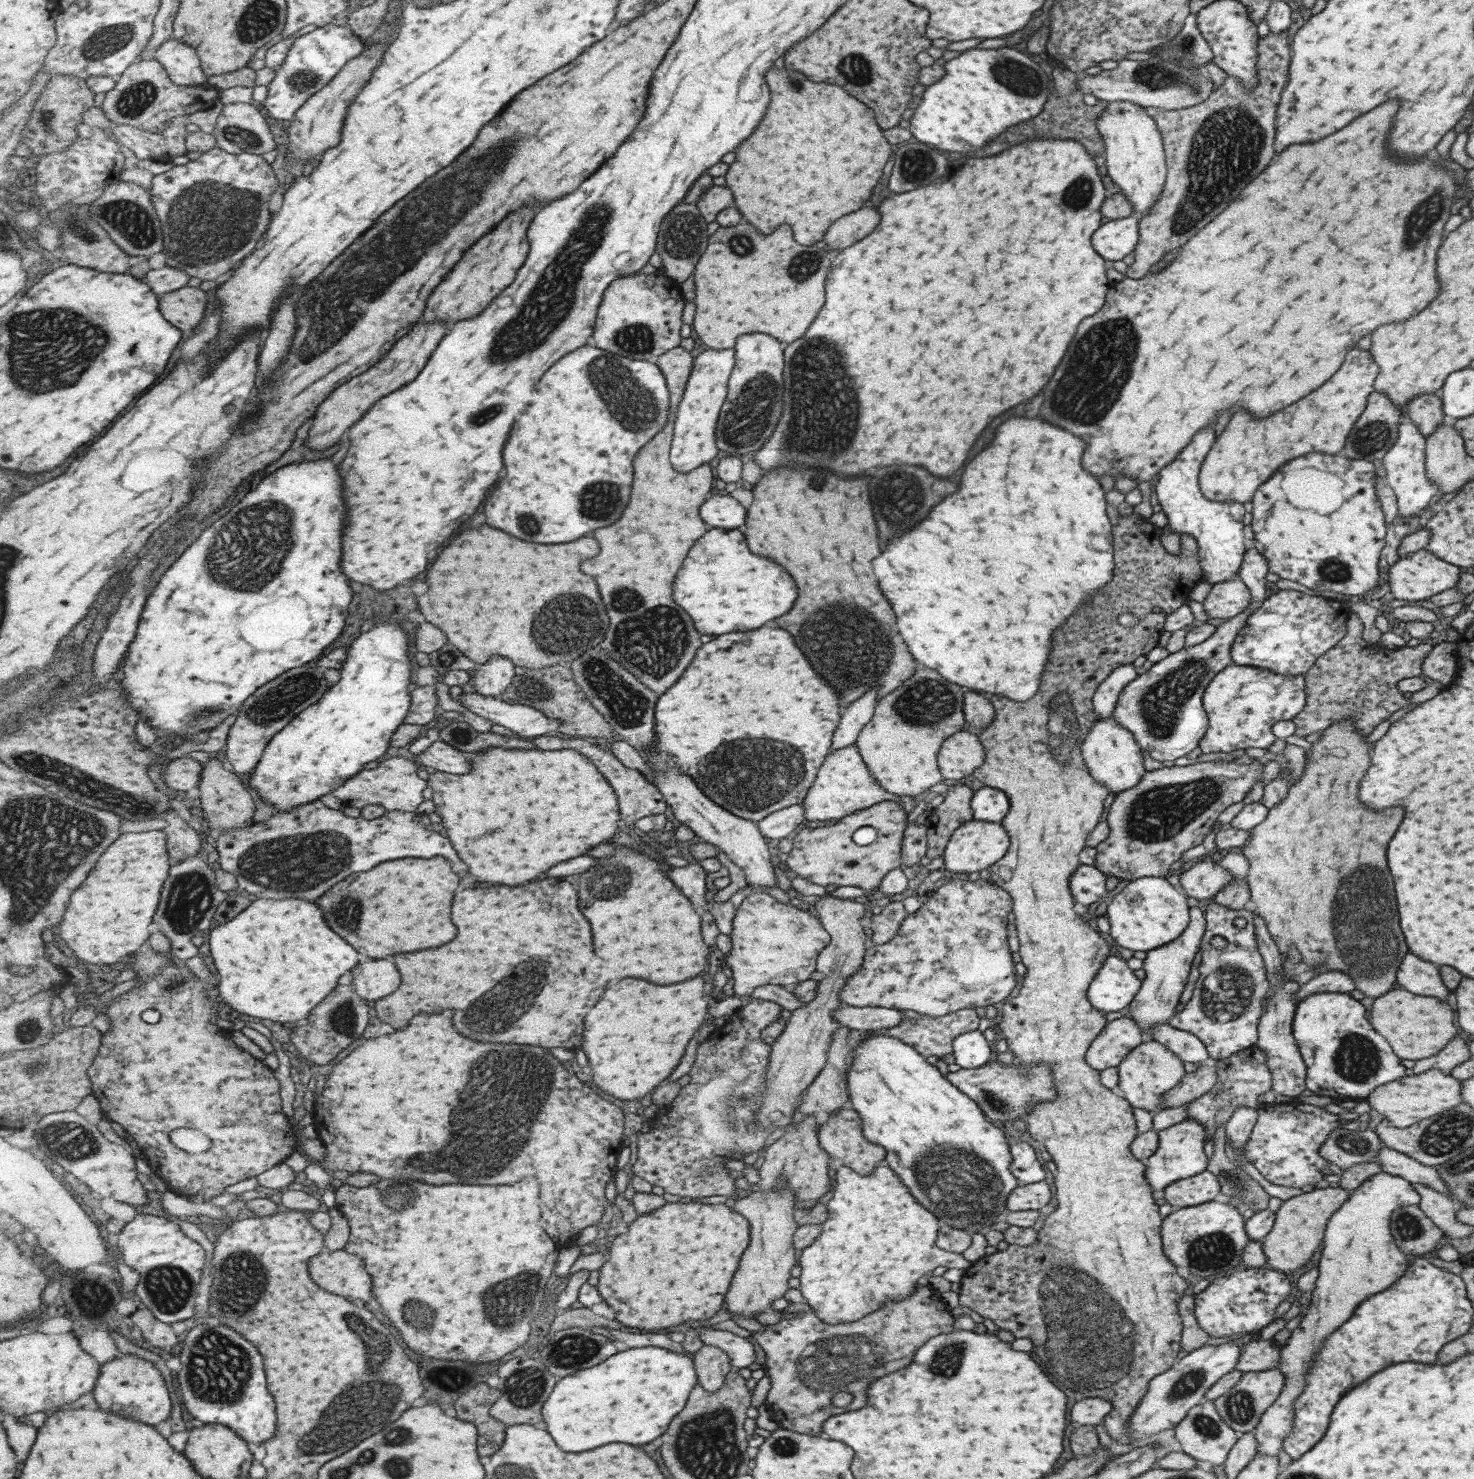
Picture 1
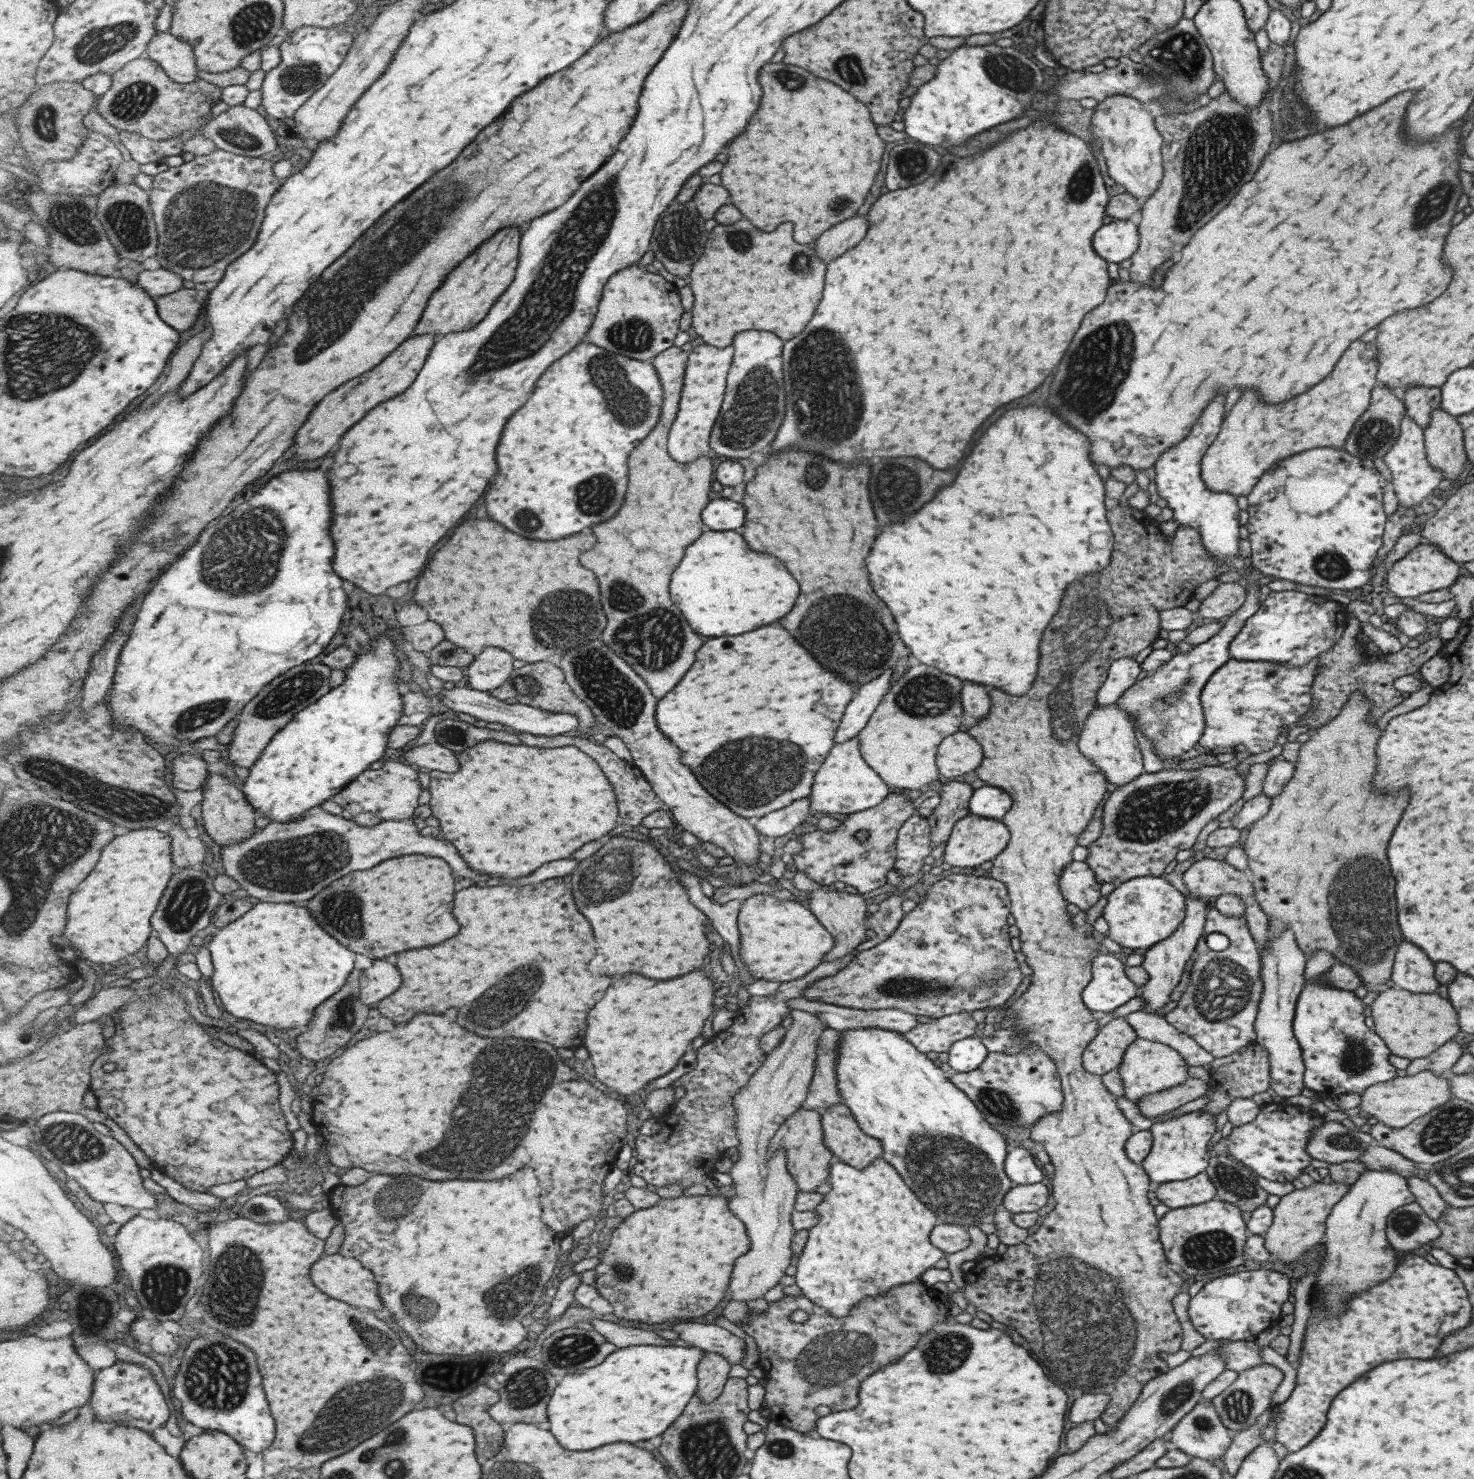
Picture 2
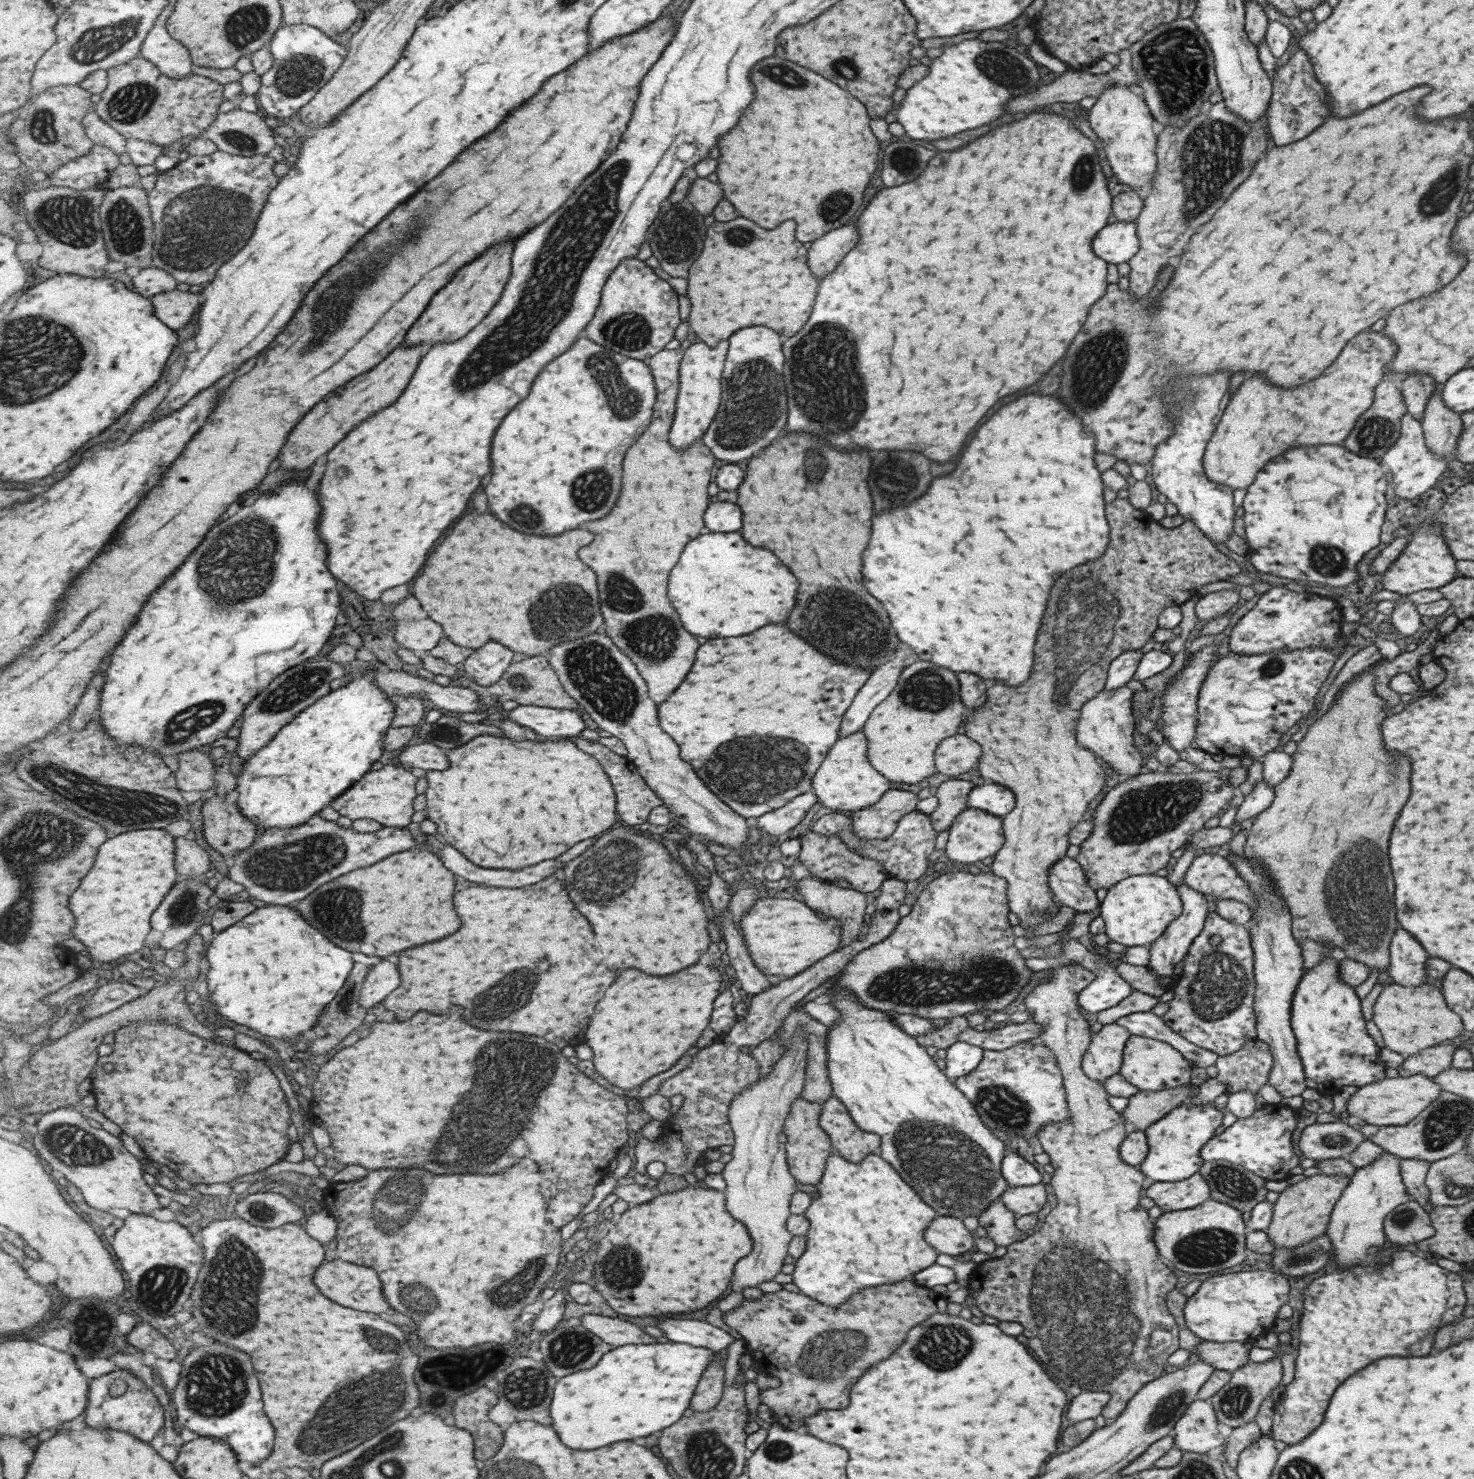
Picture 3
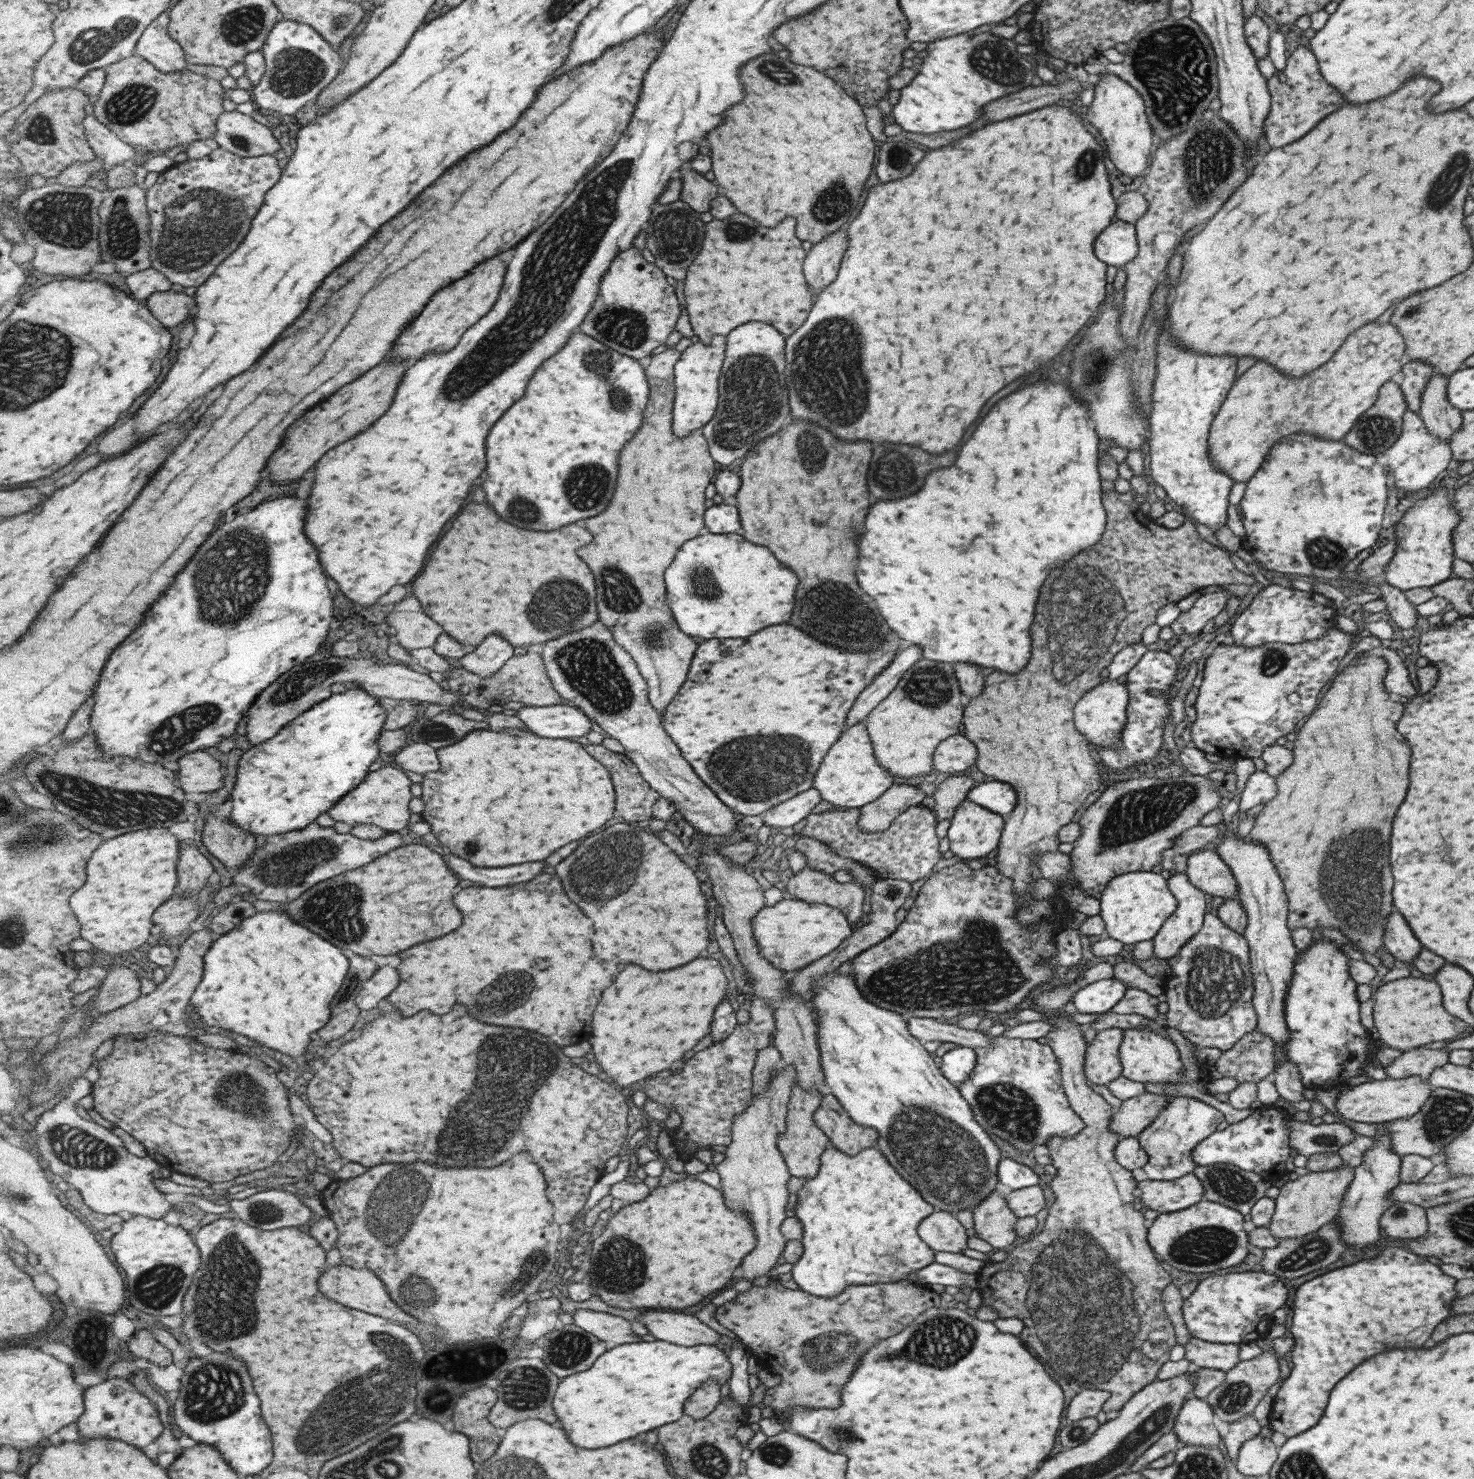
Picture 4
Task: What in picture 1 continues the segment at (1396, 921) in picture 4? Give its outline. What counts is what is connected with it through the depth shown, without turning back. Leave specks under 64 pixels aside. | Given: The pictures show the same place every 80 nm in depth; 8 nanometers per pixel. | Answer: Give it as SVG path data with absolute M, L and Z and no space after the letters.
M1407 952L1403 956L1403 960L1399 962L1395 982L1411 994L1435 996L1441 1000L1445 1000L1445 996L1447 996L1447 990L1439 980L1437 966L1423 962L1421 958L1417 958L1411 952Z

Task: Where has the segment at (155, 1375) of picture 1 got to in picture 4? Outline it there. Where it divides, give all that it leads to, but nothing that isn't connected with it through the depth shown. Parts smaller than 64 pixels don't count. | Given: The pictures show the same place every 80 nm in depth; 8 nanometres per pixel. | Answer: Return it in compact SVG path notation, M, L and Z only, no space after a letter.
M113 1377L85 1391L86 1411L80 1416L78 1432L83 1439L101 1437L125 1441L127 1444L147 1448L163 1435L165 1426L159 1418L156 1404L137 1392L127 1379Z

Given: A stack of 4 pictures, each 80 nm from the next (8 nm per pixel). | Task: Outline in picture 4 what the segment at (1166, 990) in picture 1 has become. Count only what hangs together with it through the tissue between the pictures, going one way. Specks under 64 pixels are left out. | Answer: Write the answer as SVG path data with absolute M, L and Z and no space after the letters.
M1172 871L1166 880L1166 885L1169 892L1175 897L1176 907L1152 938L1153 958L1165 962L1169 958L1173 958L1179 952L1179 948L1182 948L1183 944L1201 928L1205 914L1205 893L1189 882L1185 872Z

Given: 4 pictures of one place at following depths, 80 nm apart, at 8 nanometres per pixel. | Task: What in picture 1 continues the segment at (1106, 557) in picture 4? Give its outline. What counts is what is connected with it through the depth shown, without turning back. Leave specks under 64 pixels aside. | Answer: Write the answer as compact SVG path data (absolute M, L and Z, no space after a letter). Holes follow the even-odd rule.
M1133 512L1126 517L1119 515L1111 531L1114 567L1107 588L1101 588L1087 604L1083 604L1075 616L1071 616L1071 620L1063 622L1055 636L1051 636L1051 652L1041 672L1035 696L1031 696L1027 702L989 696L995 716L991 724L979 732L985 760L981 768L975 769L972 774L983 786L1004 792L1009 801L1008 811L1000 822L1008 834L1009 846L1005 854L987 868L989 880L1007 892L1011 899L1010 911L1014 914L1019 942L1017 953L1025 967L1019 992L1001 1006L1001 1021L997 1030L1022 1069L1027 1071L1037 1063L1050 1068L1056 1097L1028 1106L1024 1121L1029 1136L1045 1146L1051 1162L1055 1164L1053 1186L1057 1208L1045 1218L1034 1243L1024 1247L1009 1244L1004 1252L983 1255L970 1268L966 1268L960 1278L958 1301L965 1311L973 1310L979 1316L989 1318L998 1328L1011 1332L1014 1338L1029 1338L1033 1344L1033 1360L1043 1368L1043 1372L1047 1372L1055 1386L1063 1388L1069 1406L1073 1400L1079 1400L1079 1396L1097 1396L1108 1400L1111 1410L1102 1418L1103 1426L1119 1444L1130 1444L1126 1434L1129 1432L1127 1423L1131 1413L1147 1392L1150 1380L1171 1368L1181 1349L1182 1322L1176 1300L1185 1294L1187 1283L1175 1274L1175 1265L1163 1254L1160 1241L1162 1219L1157 1211L1158 1206L1153 1203L1151 1188L1144 1179L1145 1165L1130 1153L1130 1142L1138 1133L1131 1106L1115 1090L1104 1088L1099 1083L1099 1071L1087 1066L1085 1061L1084 1054L1089 1043L1105 1027L1106 1022L1105 1016L1101 1016L1086 999L1087 988L1099 972L1099 967L1114 952L1106 935L1096 930L1090 919L1086 918L1085 922L1085 918L1071 909L1074 900L1070 895L1068 880L1070 874L1080 866L1078 852L1085 847L1087 835L1099 822L1103 800L1109 794L1088 773L1080 753L1081 743L1096 718L1092 694L1116 666L1132 663L1137 656L1146 655L1157 646L1157 640L1164 630L1165 617L1185 606L1189 590L1202 578L1204 572L1200 571L1196 542L1191 540L1191 536L1181 535L1178 553L1169 554L1160 543L1161 529ZM1124 612L1136 614L1138 621L1130 627L1120 625L1118 616ZM1047 1268L1068 1268L1068 1272L1062 1277L1061 1270L1049 1272ZM1003 1272L1005 1276L1011 1274L1015 1278L1027 1276L1027 1280L1025 1284L1001 1284ZM1043 1274L1053 1274L1047 1276L1051 1278L1051 1284L1041 1284L1039 1278L1045 1278Z

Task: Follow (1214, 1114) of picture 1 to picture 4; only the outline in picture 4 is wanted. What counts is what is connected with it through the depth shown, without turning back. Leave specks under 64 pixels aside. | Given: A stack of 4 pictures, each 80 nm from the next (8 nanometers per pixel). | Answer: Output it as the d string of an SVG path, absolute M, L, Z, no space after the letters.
M1255 1028L1223 1052L1213 1065L1223 1078L1233 1078L1236 1084L1257 1084L1275 1069L1273 1051L1274 1042Z

